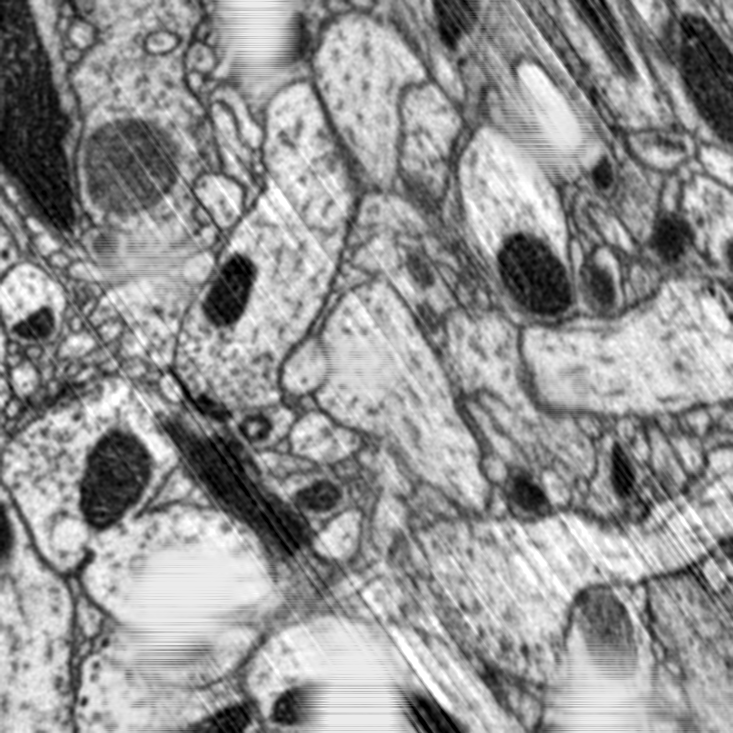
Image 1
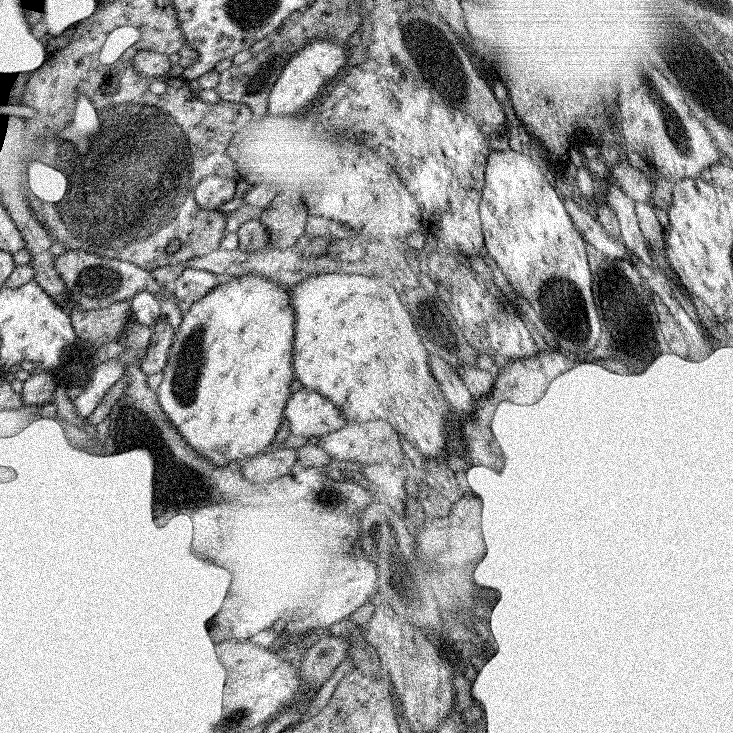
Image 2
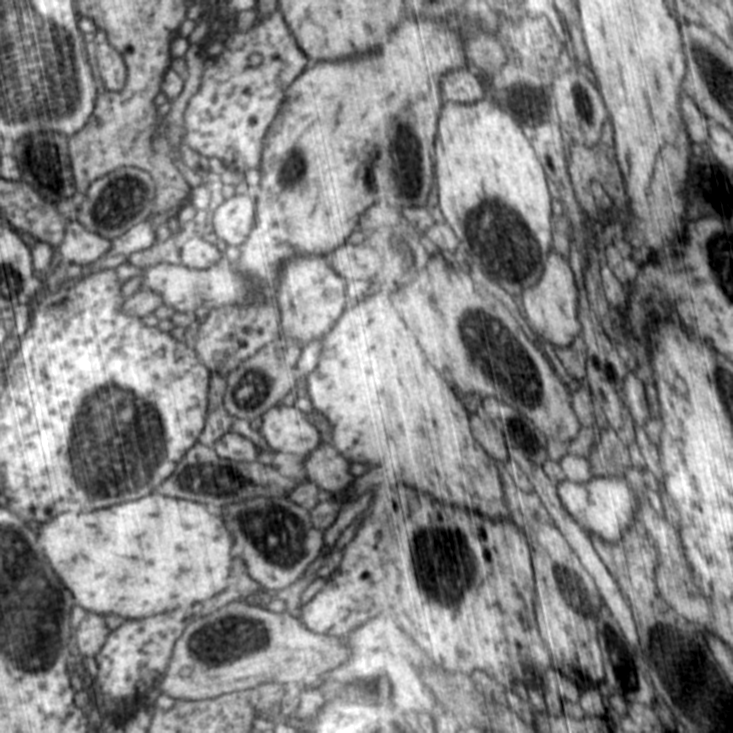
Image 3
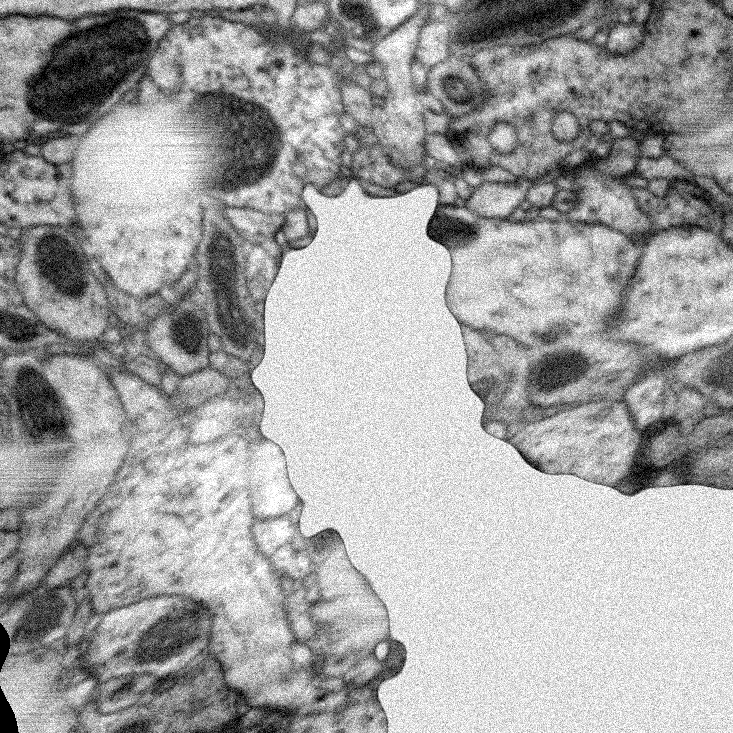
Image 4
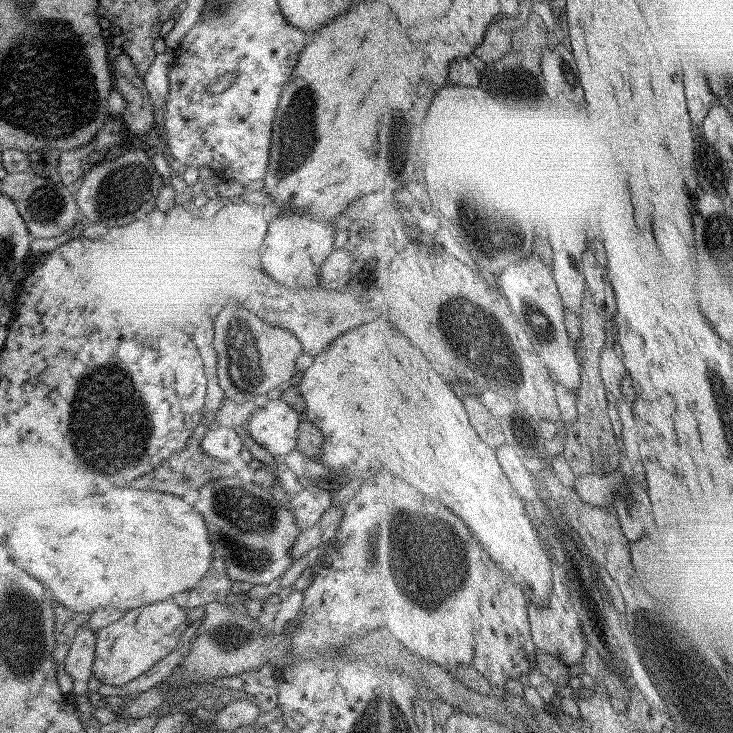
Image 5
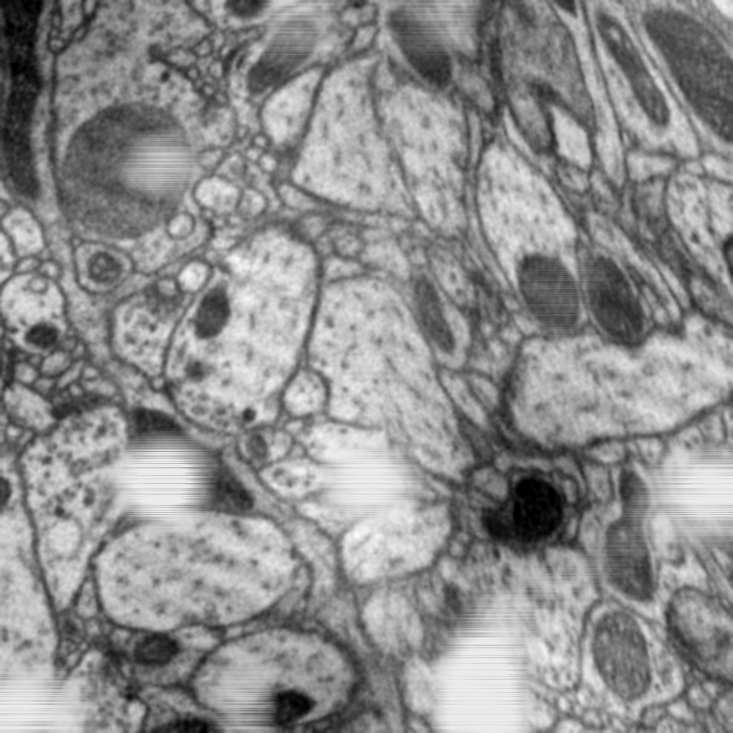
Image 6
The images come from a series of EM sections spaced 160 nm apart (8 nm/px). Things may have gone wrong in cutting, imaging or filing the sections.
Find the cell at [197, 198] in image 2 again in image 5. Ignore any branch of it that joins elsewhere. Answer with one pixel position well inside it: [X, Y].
[241, 227]

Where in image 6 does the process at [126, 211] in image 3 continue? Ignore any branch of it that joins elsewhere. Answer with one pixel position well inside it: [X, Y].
[99, 268]

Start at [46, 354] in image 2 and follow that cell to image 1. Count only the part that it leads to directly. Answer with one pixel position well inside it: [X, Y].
[31, 305]

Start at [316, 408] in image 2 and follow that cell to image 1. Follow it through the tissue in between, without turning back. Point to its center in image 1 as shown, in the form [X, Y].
[303, 372]

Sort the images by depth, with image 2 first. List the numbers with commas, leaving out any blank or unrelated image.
2, 6, 1, 4, 3, 5

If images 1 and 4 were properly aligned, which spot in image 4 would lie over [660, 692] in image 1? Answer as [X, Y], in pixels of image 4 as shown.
[104, 718]

